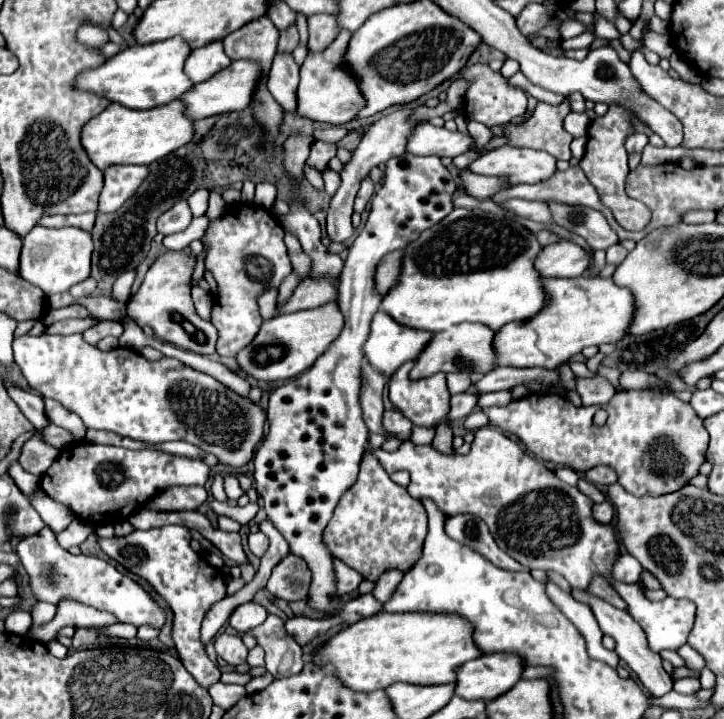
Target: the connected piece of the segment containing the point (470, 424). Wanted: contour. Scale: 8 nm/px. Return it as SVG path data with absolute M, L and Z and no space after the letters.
M475 410L475 412L465 420L465 426L467 426L469 430L473 430L473 428L481 428L481 426L487 426L487 424L489 424L487 416L481 414L479 410Z

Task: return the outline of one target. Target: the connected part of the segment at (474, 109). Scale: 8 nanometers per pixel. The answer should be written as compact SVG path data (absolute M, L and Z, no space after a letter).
M477 62L473 66L465 66L459 74L463 80L469 82L463 96L463 114L467 120L475 120L481 124L507 124L513 118L525 114L527 94L521 88L511 86L509 80L501 72L493 72L489 64Z

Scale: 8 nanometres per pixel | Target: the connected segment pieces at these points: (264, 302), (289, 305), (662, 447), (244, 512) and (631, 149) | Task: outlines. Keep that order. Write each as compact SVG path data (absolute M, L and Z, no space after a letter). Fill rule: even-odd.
M277 288L263 292L263 296L259 296L259 308L261 308L261 316L263 321L269 320L275 316L275 304L277 304Z
M305 278L293 294L277 306L277 314L289 314L289 312L299 312L299 310L309 310L309 308L319 308L331 300L335 300L335 288L327 280L311 280Z
M617 392L605 406L575 408L563 394L527 394L507 406L483 410L491 424L515 434L527 450L557 466L585 472L595 466L609 466L617 472L619 484L633 496L663 496L689 484L699 474L707 452L707 430L695 410L673 392ZM595 410L607 410L605 426L593 424Z
M249 502L249 504L243 506L243 508L239 508L239 506L235 506L235 508L223 506L223 510L219 510L219 514L231 516L231 518L237 520L239 524L249 524L249 522L255 518L257 512L259 512L259 504L257 504L257 502Z
M635 132L633 136L627 138L627 152L629 152L629 154L641 154L641 150L645 148L647 142L649 142L649 140L647 140L647 134Z

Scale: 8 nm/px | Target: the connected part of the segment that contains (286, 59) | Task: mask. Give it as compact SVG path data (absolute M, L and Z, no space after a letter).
M277 52L269 72L267 88L285 112L295 110L295 90L299 84L299 66L289 52Z

